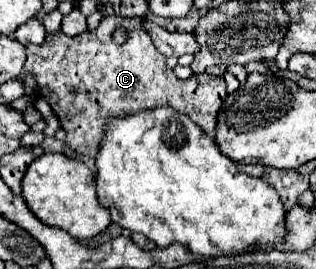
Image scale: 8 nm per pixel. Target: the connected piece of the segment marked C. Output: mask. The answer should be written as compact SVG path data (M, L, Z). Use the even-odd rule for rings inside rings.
M110 16L100 22L96 30L86 30L78 36L66 36L64 32L54 32L46 34L46 42L42 46L26 46L26 64L22 74L18 76L20 82L24 82L26 74L34 76L36 82L36 96L48 100L52 112L60 120L60 126L66 132L64 144L78 152L94 158L98 154L98 146L102 142L104 126L108 118L112 116L126 116L134 114L138 110L146 108L158 108L158 106L172 106L180 114L186 114L190 120L194 120L210 138L214 138L214 118L218 114L218 106L222 106L226 98L226 82L222 76L210 76L206 72L202 74L192 74L188 80L176 78L172 70L166 66L166 56L158 54L154 44L150 42L150 36L146 30L142 30L142 20L140 18L122 18L122 16ZM124 28L128 32L128 38L124 44L116 44L112 40L114 30Z

